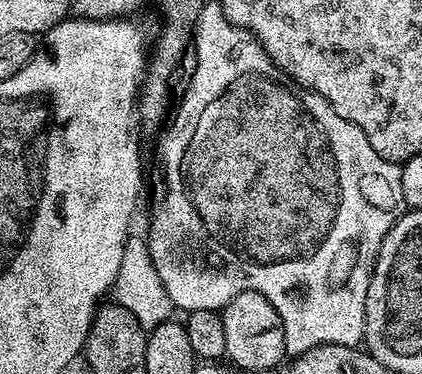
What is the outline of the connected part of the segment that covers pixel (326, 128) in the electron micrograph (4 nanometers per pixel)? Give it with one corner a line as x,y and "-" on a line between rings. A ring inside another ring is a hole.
217,18
208,20
204,24
204,33
200,36
200,45
196,48
196,65
192,68
192,81
186,84
182,94
190,94
188,100
188,112
190,112
190,102
192,102
192,114
194,118
198,112
202,112
202,106
206,106
212,98
220,96
222,92
228,92
230,98
236,98
236,90
242,92
242,108
230,108
230,116
226,116
226,122
218,122
218,164
204,164
202,168
196,168
196,172
184,172
186,184
194,184
194,200
200,208
200,212
210,212
210,221
220,222
224,230
226,224
230,224
230,242
228,238
220,236
222,240
216,244
218,254
210,258
208,268
202,268
202,264
194,264
196,260
188,260
188,256
182,254
184,246
182,242
172,242
172,238
164,238
164,230
154,230
154,222
149,223
146,228
146,241
149,252
152,255
154,269
158,270
158,275
165,284
169,292
173,305
177,309
184,308
185,313
194,310
214,310
220,312
238,294
243,292
257,292
267,298
272,303
274,310
278,310
280,320
284,324
284,350
289,357
295,358
304,352
309,352
312,348
317,348
320,344
341,344
342,346
356,346
364,338
364,315
366,314
366,290
370,286
372,271
376,265
376,259
382,246
382,238
394,226
397,216
401,215
404,195
402,194
402,178
400,177
401,165
393,164
391,160
382,158
374,146
362,134
354,122
346,122
326,98
322,98
318,93
312,91
307,86
301,86
295,82
290,82
288,75
274,63
266,54
266,50
253,37
252,33
237,24
232,24
229,20

